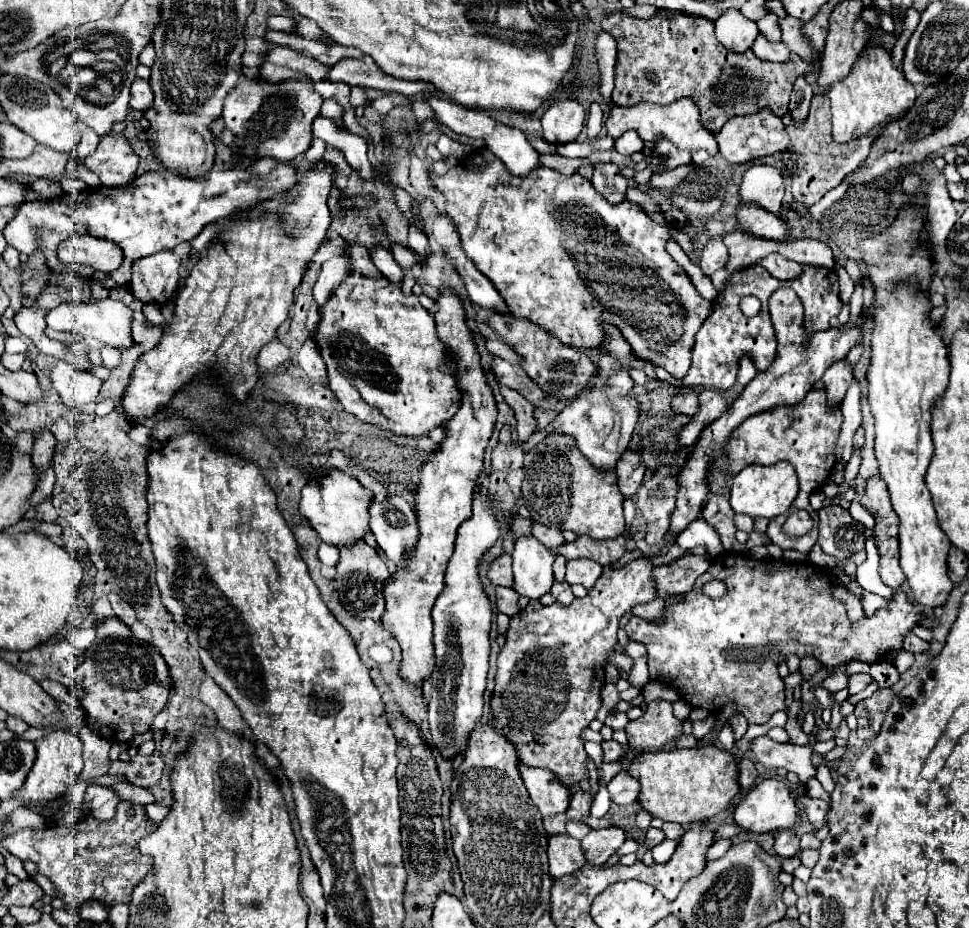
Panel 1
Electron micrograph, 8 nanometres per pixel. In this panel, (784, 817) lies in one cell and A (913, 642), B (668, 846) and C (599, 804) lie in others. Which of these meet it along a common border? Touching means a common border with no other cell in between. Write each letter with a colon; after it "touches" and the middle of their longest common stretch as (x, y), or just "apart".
A: apart
B: apart
C: apart

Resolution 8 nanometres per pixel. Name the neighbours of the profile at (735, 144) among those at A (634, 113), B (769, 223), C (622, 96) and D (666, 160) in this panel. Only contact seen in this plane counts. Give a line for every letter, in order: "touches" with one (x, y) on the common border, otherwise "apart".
A: touches (717, 143)
B: apart
C: touches (750, 114)
D: apart

